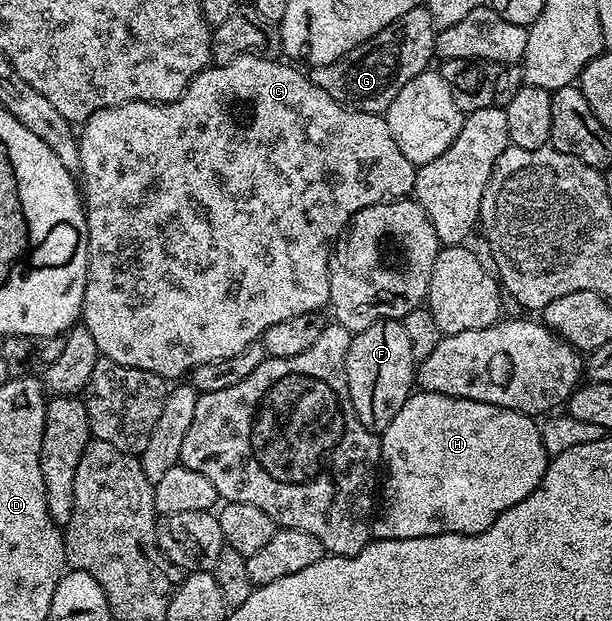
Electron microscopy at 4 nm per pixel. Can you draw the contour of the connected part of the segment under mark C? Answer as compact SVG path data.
M251 53L236 57L231 63L208 66L176 101L146 103L137 99L100 109L81 124L80 194L88 225L88 269L81 322L92 333L101 358L156 373L167 381L178 381L181 375L189 376L194 368L208 361L232 357L248 344L259 342L268 325L288 321L288 317L300 317L300 313L322 311L330 301L330 253L350 218L368 205L405 199L413 192L416 167L400 151L382 115L349 111L332 101L320 85L312 82L309 74L301 75L297 66L274 58L278 57Z

